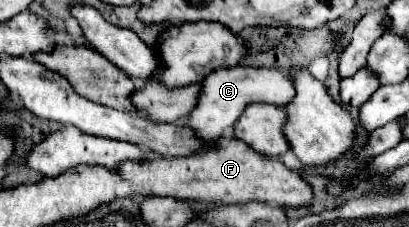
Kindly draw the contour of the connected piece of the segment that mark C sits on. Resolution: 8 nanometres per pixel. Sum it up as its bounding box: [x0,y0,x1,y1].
[188,67,294,139]

